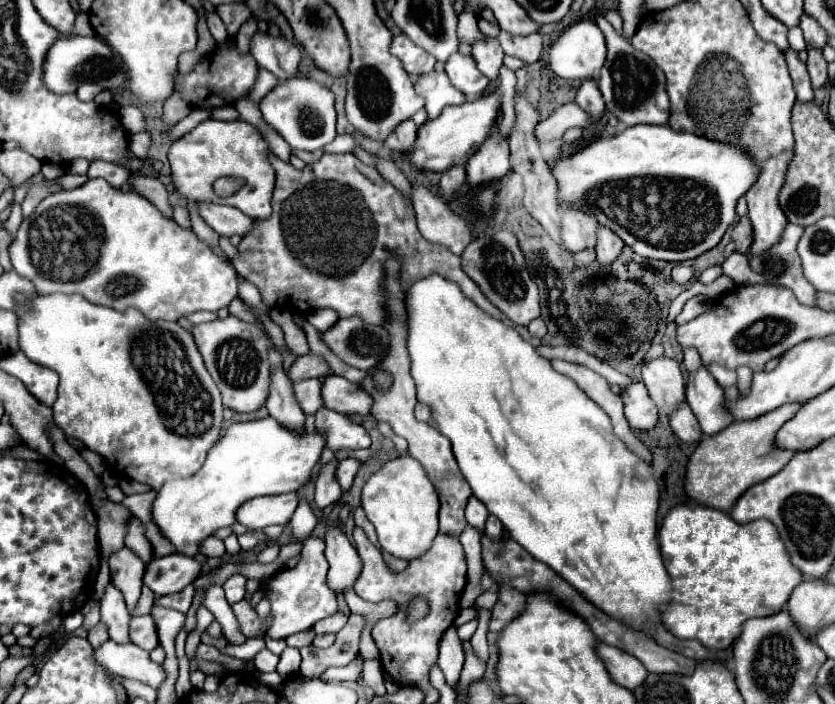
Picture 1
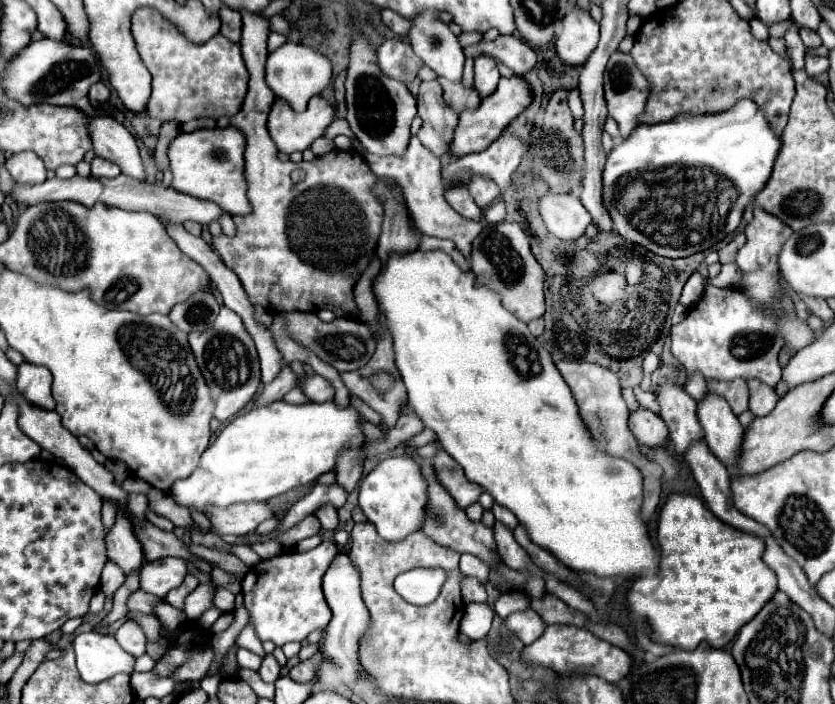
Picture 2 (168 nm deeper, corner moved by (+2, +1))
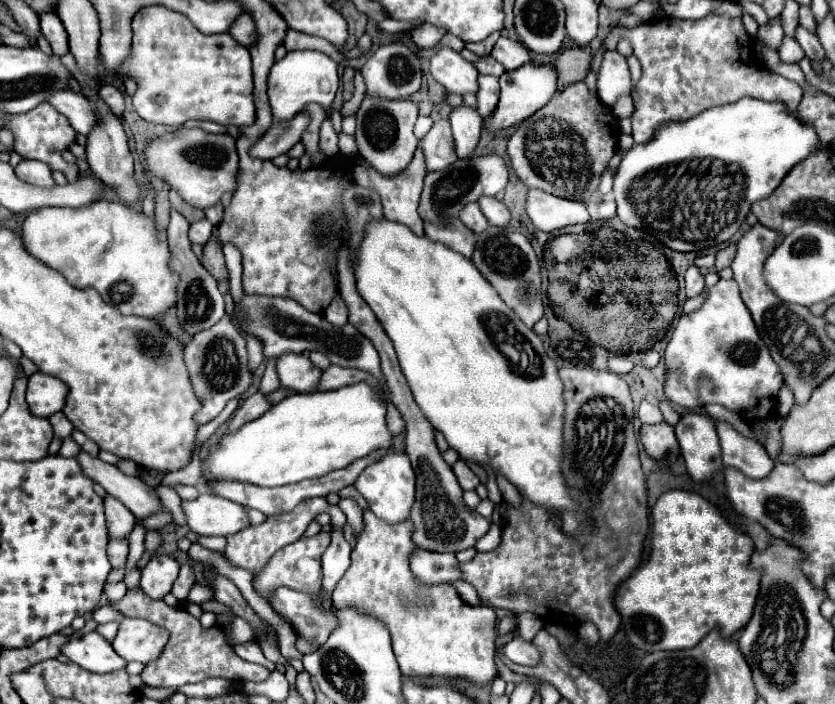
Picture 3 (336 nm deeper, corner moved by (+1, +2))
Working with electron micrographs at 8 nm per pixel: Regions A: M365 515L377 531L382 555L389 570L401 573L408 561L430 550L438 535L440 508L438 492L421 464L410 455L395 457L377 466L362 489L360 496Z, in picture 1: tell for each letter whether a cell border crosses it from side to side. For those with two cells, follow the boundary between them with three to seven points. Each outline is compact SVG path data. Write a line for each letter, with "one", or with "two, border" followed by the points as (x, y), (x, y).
A: two, border (382, 550), (385, 549), (396, 557), (408, 560)

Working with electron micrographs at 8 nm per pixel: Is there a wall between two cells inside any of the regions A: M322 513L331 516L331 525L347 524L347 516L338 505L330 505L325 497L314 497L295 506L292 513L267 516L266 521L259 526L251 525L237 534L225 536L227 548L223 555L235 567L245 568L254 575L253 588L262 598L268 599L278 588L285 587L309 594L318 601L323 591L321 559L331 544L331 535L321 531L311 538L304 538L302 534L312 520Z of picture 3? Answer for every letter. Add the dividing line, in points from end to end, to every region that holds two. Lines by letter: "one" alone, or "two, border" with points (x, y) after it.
A: two, border (301, 537), (278, 549), (254, 575)

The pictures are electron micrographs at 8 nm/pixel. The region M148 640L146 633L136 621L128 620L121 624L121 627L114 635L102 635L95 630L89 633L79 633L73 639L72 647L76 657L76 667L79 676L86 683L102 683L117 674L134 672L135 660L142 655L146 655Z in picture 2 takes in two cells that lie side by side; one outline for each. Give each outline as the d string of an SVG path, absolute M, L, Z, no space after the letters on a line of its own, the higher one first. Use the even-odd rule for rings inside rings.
M126 619L114 636L120 648L124 649L124 652L135 658L146 655L148 644L146 633L136 621Z
M95 630L89 631L89 633L79 633L79 635L76 635L73 639L72 647L75 652L76 667L79 676L81 676L81 679L86 683L102 683L102 681L110 679L110 677L117 674L132 674L134 672L136 658L120 648L114 635L102 635Z

